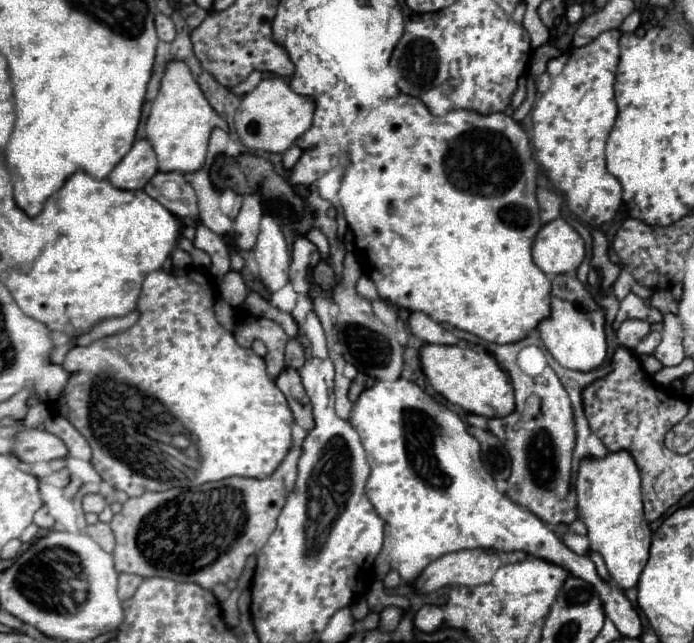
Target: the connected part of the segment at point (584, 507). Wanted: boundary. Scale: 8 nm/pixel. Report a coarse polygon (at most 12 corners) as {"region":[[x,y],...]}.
{"region":[[629,452],[583,460],[575,490],[591,550],[619,588],[649,558]]}

